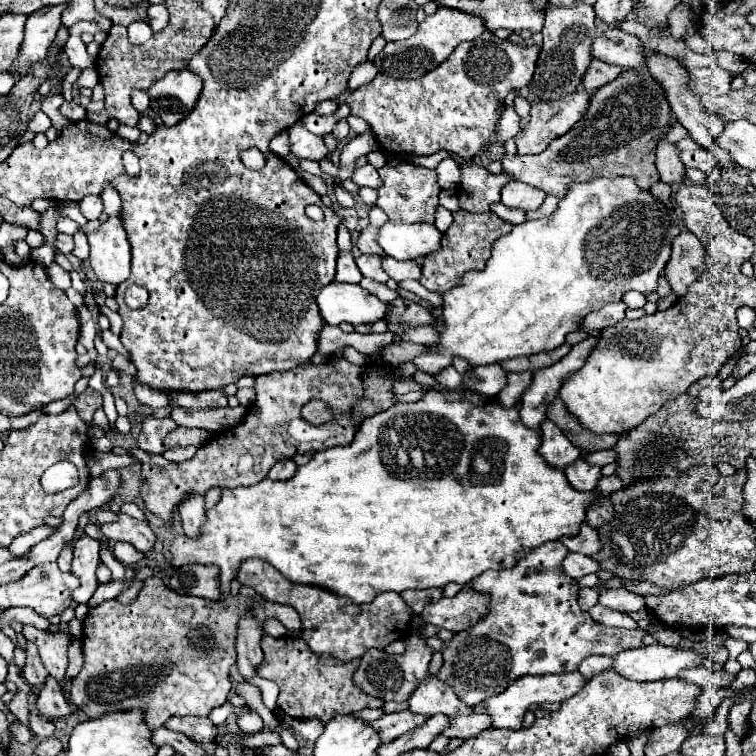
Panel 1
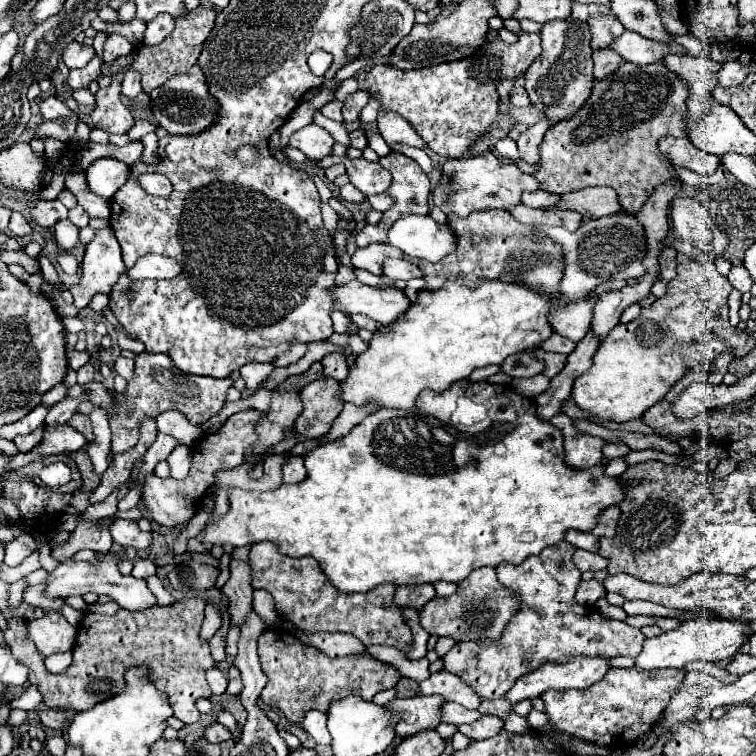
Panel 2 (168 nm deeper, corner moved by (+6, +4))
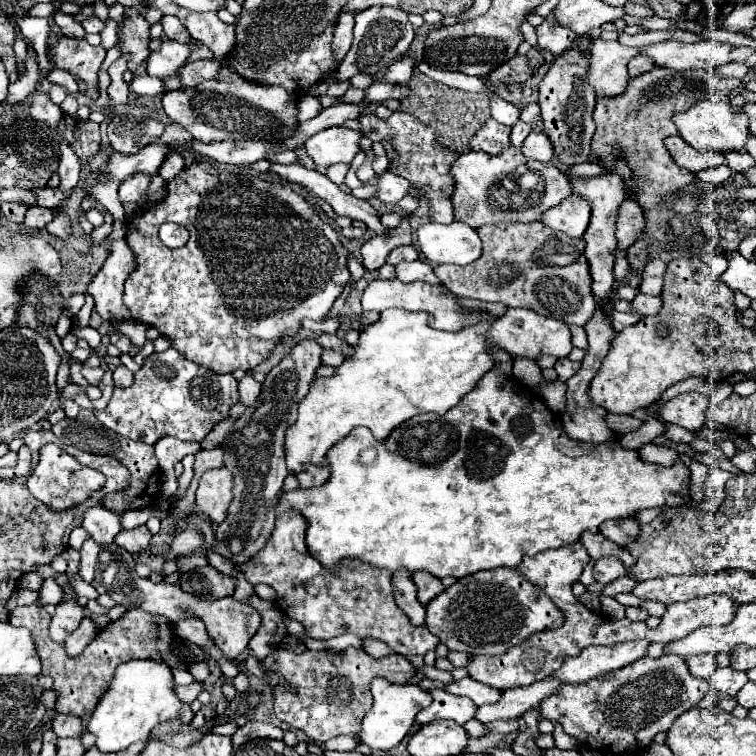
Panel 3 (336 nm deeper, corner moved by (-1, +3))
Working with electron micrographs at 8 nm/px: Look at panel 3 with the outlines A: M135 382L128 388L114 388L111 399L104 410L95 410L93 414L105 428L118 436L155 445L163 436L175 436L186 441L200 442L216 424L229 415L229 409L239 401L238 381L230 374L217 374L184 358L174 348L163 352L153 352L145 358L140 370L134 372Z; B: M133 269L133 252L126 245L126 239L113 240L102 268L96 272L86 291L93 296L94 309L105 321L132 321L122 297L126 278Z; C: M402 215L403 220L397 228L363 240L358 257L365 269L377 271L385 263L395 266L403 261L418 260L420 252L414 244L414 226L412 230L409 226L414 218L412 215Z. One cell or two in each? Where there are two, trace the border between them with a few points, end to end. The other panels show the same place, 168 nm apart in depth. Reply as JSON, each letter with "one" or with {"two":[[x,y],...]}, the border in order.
{"A":"one","B":"one","C":{"two":[[413,244],[403,244],[395,247],[386,256],[386,262]]}}

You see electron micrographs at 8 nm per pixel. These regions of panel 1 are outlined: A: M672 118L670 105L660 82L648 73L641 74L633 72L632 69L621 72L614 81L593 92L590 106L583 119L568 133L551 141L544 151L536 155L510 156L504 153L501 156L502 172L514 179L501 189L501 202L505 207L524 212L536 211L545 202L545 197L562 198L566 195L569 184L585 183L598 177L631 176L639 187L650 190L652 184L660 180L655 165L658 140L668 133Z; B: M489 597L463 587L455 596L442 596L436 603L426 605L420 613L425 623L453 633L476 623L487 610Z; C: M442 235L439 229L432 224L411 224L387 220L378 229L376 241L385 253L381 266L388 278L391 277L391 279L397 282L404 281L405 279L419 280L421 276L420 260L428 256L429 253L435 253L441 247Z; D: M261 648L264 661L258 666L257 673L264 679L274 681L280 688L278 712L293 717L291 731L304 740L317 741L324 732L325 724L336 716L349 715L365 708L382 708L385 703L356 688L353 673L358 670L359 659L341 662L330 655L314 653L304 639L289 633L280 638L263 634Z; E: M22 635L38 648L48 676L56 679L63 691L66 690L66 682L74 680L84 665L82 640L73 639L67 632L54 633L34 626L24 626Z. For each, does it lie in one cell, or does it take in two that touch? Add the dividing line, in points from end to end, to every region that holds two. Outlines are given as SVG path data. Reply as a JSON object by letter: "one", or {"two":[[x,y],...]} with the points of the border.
{"A":{"two":[[513,182],[521,181],[530,184],[538,188],[546,196]]},"B":"one","C":{"two":[[385,256],[388,255],[398,259],[416,259],[419,261]]},"D":{"two":[[294,719],[317,718],[324,724]]},"E":{"two":[[74,639],[66,649],[67,666],[65,676],[58,682]]}}

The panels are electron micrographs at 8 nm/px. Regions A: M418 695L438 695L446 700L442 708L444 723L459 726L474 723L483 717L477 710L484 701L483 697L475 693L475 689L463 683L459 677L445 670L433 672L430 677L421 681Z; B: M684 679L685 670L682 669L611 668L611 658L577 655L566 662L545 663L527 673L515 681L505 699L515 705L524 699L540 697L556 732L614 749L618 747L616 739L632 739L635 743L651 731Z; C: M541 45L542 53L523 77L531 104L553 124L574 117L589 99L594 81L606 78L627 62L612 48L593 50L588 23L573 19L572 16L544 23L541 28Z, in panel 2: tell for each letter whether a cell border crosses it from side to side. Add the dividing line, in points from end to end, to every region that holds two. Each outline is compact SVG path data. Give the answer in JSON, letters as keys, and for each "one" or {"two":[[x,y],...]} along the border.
{"A":{"two":[[446,702],[458,702],[468,709],[476,710]]},"B":{"two":[[611,668],[588,688],[549,689],[540,697]]},"C":{"two":[[593,50],[592,73],[595,79]]}}

